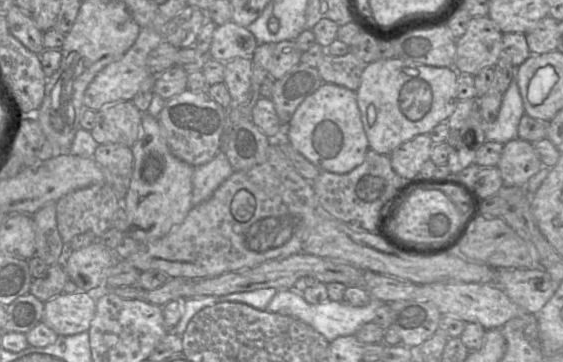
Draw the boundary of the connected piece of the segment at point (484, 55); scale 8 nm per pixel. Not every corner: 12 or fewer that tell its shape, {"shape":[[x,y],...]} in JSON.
{"shape":[[474,16],[456,40],[454,67],[476,75],[501,58],[503,33]]}

